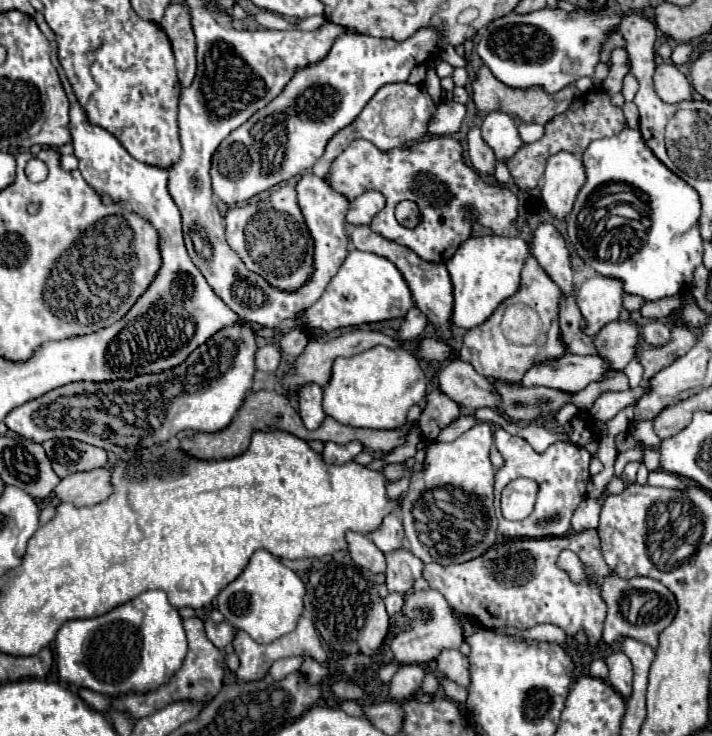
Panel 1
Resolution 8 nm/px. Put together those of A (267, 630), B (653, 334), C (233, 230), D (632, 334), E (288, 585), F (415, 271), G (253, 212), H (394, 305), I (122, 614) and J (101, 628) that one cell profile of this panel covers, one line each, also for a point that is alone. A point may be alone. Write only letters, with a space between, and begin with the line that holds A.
A E
B
C G
D
F
H
I J

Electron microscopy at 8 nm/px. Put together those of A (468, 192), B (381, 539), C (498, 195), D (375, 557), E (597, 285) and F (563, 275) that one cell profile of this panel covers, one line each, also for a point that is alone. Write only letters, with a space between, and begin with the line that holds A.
A C
B
D
E
F

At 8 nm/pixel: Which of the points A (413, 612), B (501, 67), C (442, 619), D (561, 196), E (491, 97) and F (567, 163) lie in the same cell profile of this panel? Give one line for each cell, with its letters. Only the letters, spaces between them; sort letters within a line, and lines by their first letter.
A C
B
D F
E

